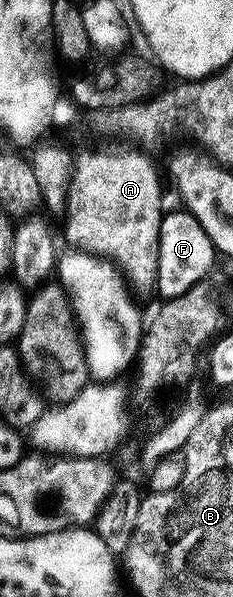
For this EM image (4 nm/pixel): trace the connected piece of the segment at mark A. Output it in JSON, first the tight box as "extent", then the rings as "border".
{"extent":[65,152,165,294],"border":[[[138,152],[79,153],[74,158],[65,213],[68,246],[110,261],[136,294],[156,288],[159,232],[165,212],[159,173],[147,158],[150,156]]]}

